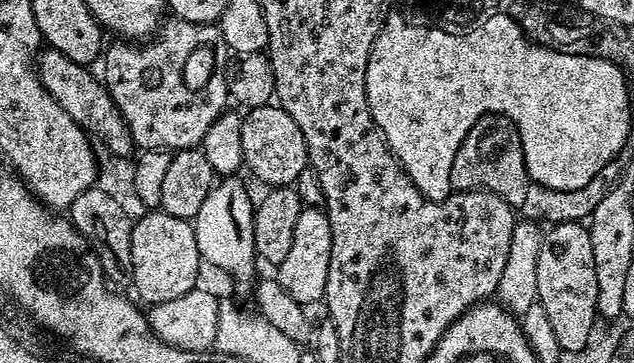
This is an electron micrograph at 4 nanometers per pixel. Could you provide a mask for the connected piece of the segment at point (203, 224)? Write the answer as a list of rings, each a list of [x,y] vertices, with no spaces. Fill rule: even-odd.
[[[222,178],[215,183],[204,206],[193,218],[198,255],[214,268],[227,272],[240,287],[249,289],[255,283],[254,260],[254,209],[255,201],[250,201],[250,192],[238,178]]]

